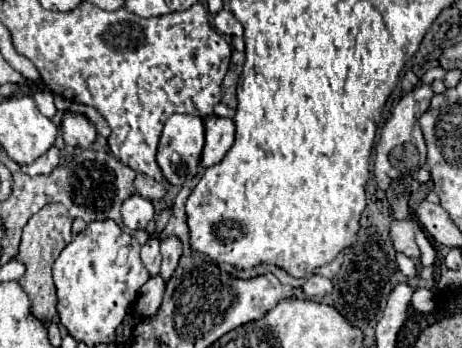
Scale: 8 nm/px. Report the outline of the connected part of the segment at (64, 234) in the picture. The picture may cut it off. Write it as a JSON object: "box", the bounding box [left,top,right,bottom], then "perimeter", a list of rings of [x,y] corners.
{"box":[17,203,73,323],"perimeter":[[[49,203],[37,215],[33,215],[29,219],[29,223],[25,225],[25,229],[23,229],[23,239],[21,239],[17,257],[25,263],[27,271],[19,279],[19,283],[27,291],[29,299],[31,299],[33,315],[37,319],[41,319],[43,323],[47,323],[49,319],[53,319],[57,315],[57,309],[55,309],[57,295],[55,295],[51,269],[53,269],[53,261],[57,259],[61,249],[73,239],[71,237],[71,221],[73,219],[69,217],[69,211],[65,211],[65,207],[61,207],[61,203]]]}

